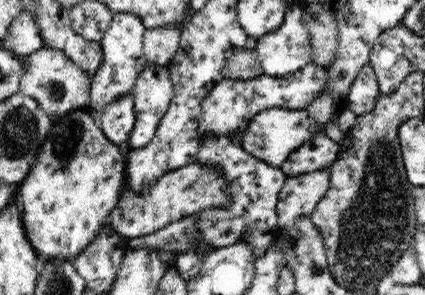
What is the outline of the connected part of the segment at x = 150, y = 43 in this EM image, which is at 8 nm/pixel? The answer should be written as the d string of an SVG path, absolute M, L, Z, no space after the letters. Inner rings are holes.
M177 25L145 29L142 38L144 59L157 65L167 66L178 51L182 27Z

